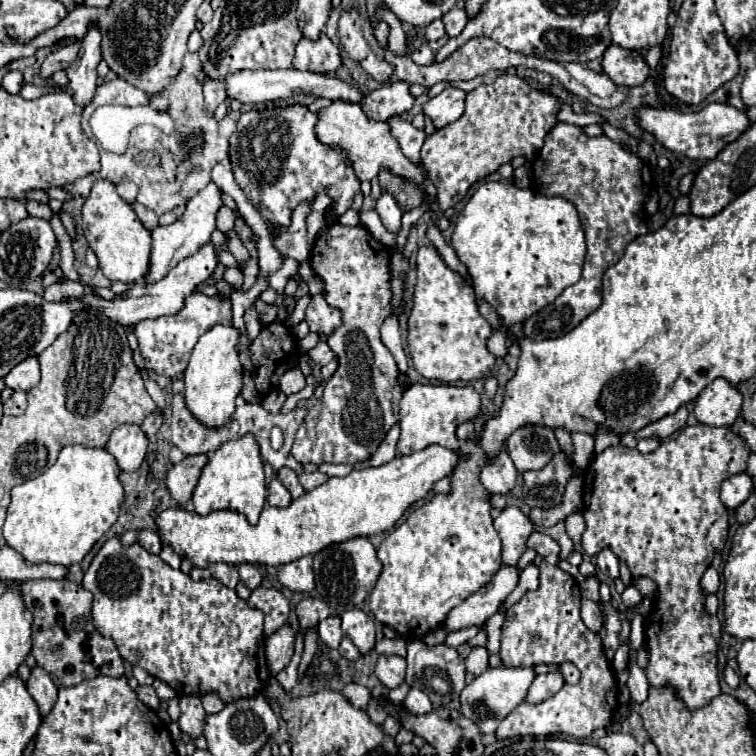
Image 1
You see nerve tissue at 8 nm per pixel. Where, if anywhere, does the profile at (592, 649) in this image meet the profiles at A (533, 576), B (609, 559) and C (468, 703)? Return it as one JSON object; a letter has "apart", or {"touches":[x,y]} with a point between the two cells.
{"A":{"touches":[529,590]},"B":"apart","C":{"touches":[508,715]}}

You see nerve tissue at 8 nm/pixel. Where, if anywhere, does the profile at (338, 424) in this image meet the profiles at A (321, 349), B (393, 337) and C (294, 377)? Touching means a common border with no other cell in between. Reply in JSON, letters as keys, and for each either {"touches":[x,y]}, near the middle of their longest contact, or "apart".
{"A":{"touches":[330,348]},"B":{"touches":[387,346]},"C":"apart"}

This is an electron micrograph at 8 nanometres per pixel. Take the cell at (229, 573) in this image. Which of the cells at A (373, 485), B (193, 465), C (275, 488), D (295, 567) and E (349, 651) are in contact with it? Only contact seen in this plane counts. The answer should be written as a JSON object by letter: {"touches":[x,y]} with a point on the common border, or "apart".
{"A":{"touches":[214,563]},"B":"apart","C":"apart","D":"apart","E":"apart"}

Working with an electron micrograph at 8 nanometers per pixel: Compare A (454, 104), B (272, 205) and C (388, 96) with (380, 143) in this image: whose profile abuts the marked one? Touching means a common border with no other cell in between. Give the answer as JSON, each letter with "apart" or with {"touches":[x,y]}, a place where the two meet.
{"A":"apart","B":{"touches":[335,147]},"C":{"touches":[370,117]}}

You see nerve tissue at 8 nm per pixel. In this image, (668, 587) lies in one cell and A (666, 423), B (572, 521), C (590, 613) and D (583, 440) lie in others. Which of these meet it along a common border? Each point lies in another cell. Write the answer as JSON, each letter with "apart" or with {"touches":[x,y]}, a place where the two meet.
{"A":{"touches":[672,435]},"B":{"touches":[584,527]},"C":"apart","D":{"touches":[589,462]}}

